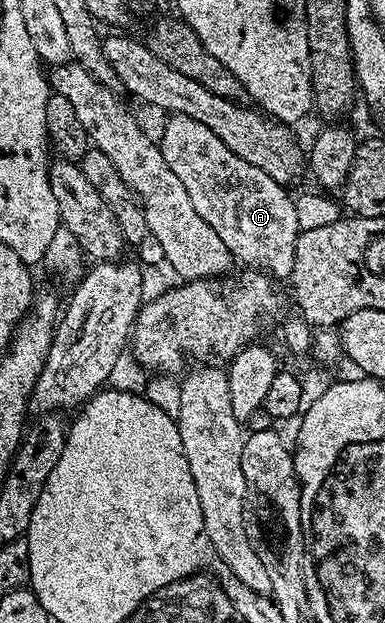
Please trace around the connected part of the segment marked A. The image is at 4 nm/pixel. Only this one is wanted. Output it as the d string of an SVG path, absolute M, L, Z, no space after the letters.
M171 114L167 119L169 120L158 144L169 169L183 182L196 213L216 230L237 262L240 260L246 263L245 266L266 272L276 279L277 277L282 280L289 278L294 268L295 241L298 240L300 229L294 199L288 197L287 188L269 177L268 173L259 166L238 157L216 133L212 132L212 129L208 129L200 121L195 121L184 114Z

